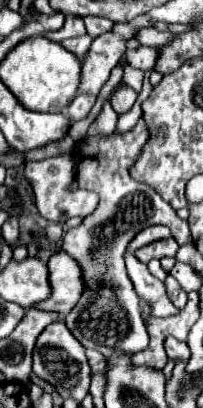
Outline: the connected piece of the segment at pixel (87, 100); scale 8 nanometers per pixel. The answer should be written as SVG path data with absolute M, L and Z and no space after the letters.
M78 94L76 100L68 108L70 118L72 120L80 120L80 118L88 116L90 110L92 110L92 106L94 106L94 102L96 102L96 98L98 98L96 94Z

